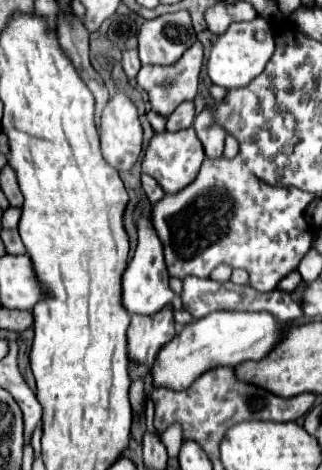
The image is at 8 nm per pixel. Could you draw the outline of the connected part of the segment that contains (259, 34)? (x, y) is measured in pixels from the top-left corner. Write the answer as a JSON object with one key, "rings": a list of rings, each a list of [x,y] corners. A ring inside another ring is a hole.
{"rings":[[[257,17],[247,23],[233,23],[223,35],[217,37],[215,45],[211,47],[211,55],[207,61],[209,77],[215,85],[221,85],[225,89],[237,89],[249,85],[267,65],[275,51],[275,41],[273,41],[273,31],[263,17]]]}

